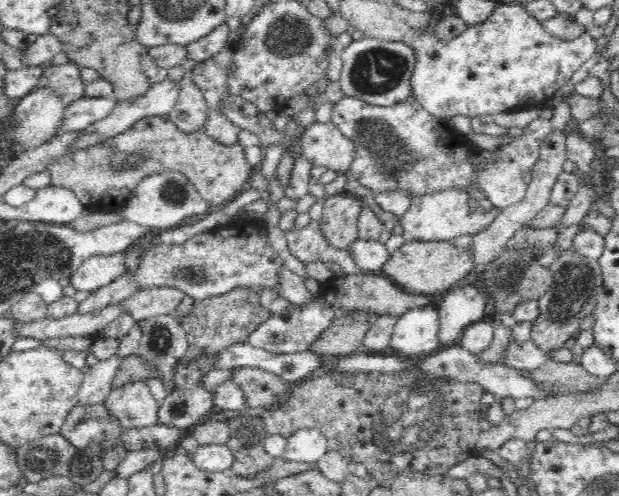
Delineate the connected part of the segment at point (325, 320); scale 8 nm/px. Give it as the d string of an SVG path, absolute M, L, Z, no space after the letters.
M309 299L303 304L291 304L285 312L273 313L265 322L262 322L248 336L247 340L255 347L261 347L275 354L291 354L295 352L311 351L313 353L313 342L321 338L338 315L331 305L325 301Z

